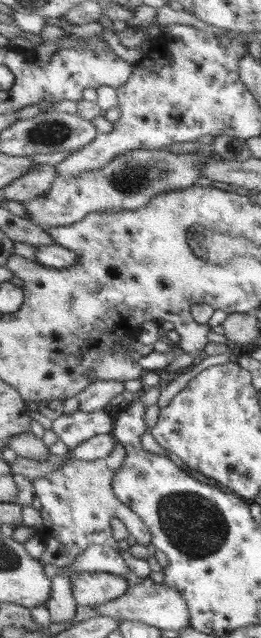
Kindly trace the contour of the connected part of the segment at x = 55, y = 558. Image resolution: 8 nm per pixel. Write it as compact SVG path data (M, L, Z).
M118 440L116 450L108 458L90 460L83 464L67 464L62 469L34 481L45 518L46 534L50 536L50 551L42 556L43 564L51 563L59 568L75 564L76 557L84 553L90 545L108 545L123 551L118 540L114 538L112 518L123 521L138 543L146 546L153 543L154 536L142 516L134 512L128 504L124 504L114 492L114 477L124 465L126 455L126 446Z

